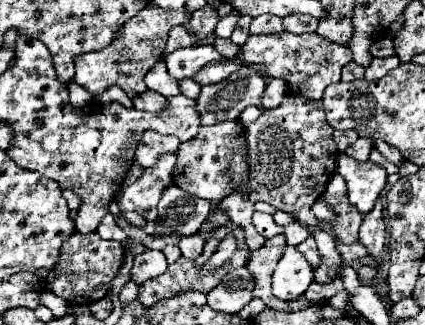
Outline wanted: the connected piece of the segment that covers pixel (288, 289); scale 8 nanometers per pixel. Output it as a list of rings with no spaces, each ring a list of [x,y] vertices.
[[[286,245],[282,259],[272,275],[272,291],[278,299],[290,301],[302,295],[314,279],[314,269],[294,245]]]

